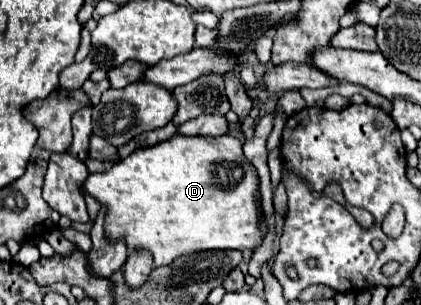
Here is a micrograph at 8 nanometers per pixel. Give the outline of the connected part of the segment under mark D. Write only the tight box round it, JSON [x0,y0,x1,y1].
[82,134,268,266]

